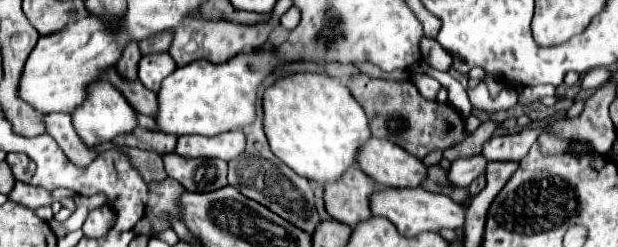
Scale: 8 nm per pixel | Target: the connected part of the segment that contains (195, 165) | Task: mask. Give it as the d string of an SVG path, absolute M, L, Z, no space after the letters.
M174 153L162 155L162 159L164 159L168 177L184 185L186 191L208 193L208 191L216 191L228 185L226 181L228 165L222 159L208 159L208 157L184 159Z

